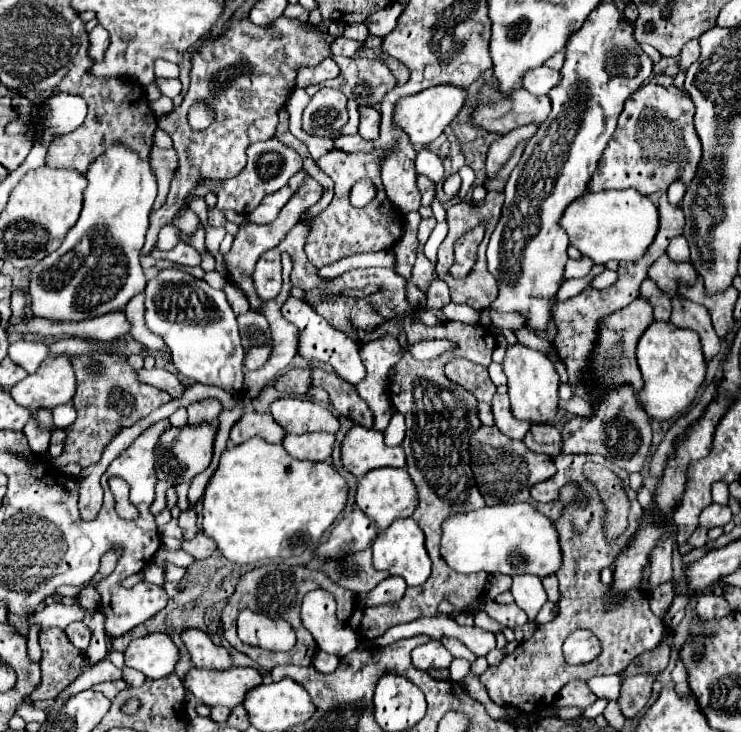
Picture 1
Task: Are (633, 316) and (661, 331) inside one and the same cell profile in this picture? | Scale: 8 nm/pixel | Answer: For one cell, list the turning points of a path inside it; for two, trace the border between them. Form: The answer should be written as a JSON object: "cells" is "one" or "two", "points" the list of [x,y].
{"cells":"two","points":[[636,392],[642,388],[643,383],[642,374],[636,359],[636,349],[643,332],[655,321]]}

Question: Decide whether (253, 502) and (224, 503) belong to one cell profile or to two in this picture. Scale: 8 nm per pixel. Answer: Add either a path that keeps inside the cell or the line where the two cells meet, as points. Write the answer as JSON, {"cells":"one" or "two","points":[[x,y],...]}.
{"cells":"one","points":[[224,502]]}

